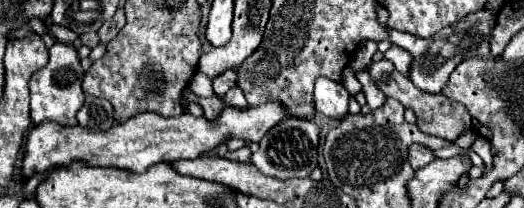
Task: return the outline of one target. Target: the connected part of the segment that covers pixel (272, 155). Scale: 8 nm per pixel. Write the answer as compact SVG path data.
M285 118L275 124L259 142L259 150L251 154L251 162L265 176L273 176L279 180L285 178L307 178L311 170L317 166L317 146L319 146L319 126L309 120Z

